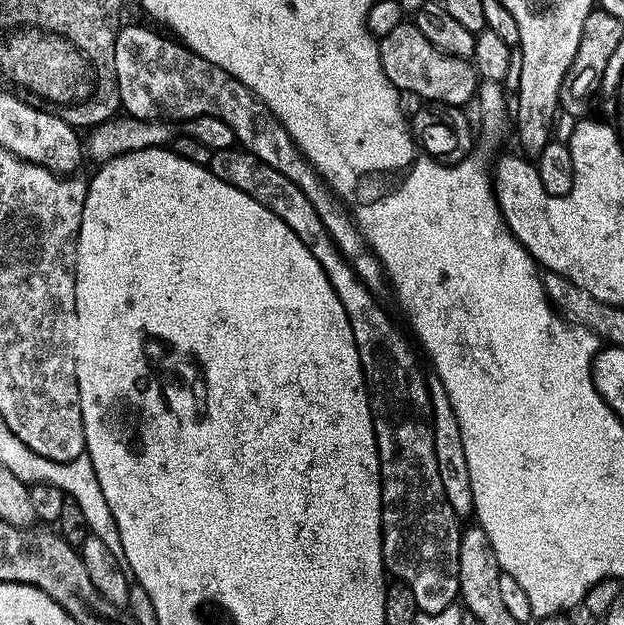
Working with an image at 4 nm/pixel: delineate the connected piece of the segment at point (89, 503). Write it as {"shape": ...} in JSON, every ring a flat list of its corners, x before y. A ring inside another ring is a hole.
{"shape":[[24,442,18,443,18,472,16,478,28,486,36,484,51,484,62,491,65,499,78,507,82,520,87,524,89,535,100,538,108,551,112,553,120,570,129,573,128,558,124,555,124,542,120,542,120,530,112,518,112,510,108,510,108,502,104,498,104,490,100,490,100,481,96,479,96,470,92,470,92,458,88,455,80,455,72,458,72,462,52,462,24,446]]}

